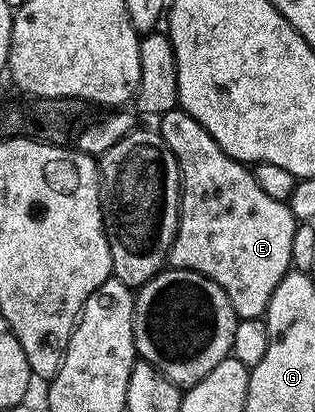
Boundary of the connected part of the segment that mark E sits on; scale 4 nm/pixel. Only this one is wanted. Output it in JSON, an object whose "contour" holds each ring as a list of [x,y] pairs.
{"contour":[[[181,108],[165,112],[157,121],[156,131],[164,138],[168,150],[172,150],[172,158],[176,158],[182,179],[178,233],[170,247],[169,267],[187,268],[216,282],[216,286],[228,294],[228,302],[232,302],[232,310],[239,320],[265,317],[268,302],[272,302],[272,294],[276,294],[276,286],[280,286],[292,268],[290,259],[294,256],[296,221],[289,203],[264,194],[253,171],[241,160],[234,160],[224,150],[220,150],[216,138],[212,138],[212,134],[208,134],[208,130],[204,130],[196,118]]]}

